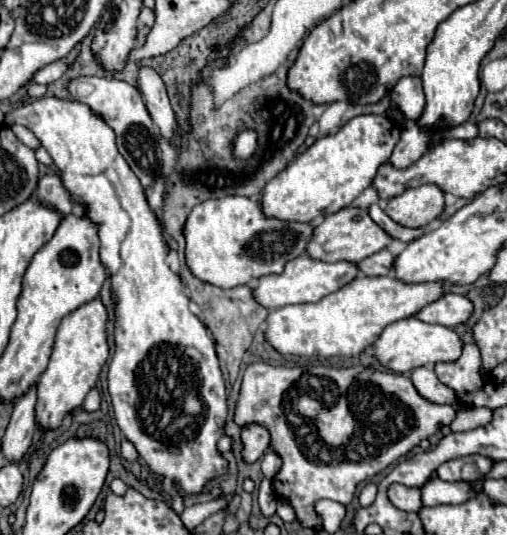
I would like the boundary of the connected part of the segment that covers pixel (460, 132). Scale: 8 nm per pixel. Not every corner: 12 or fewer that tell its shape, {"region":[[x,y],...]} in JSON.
{"region":[[405,121],[401,139],[389,157],[407,169],[429,145],[446,138],[475,139],[477,123],[455,129],[423,129]]}

